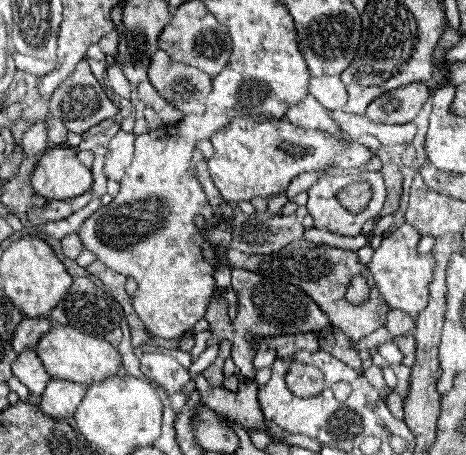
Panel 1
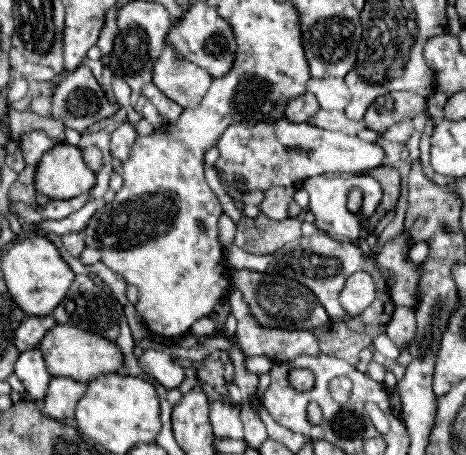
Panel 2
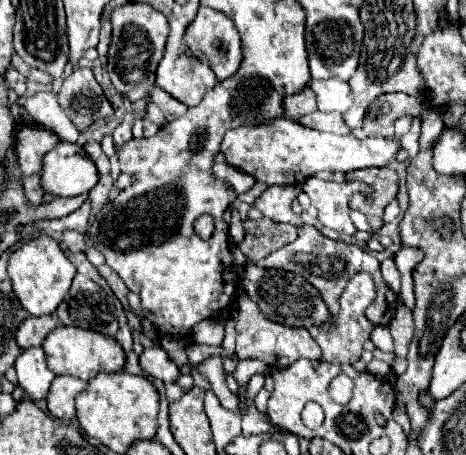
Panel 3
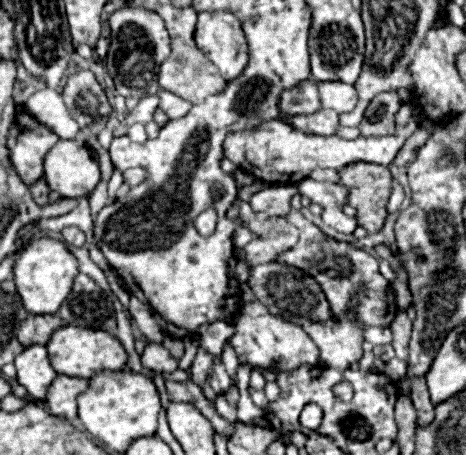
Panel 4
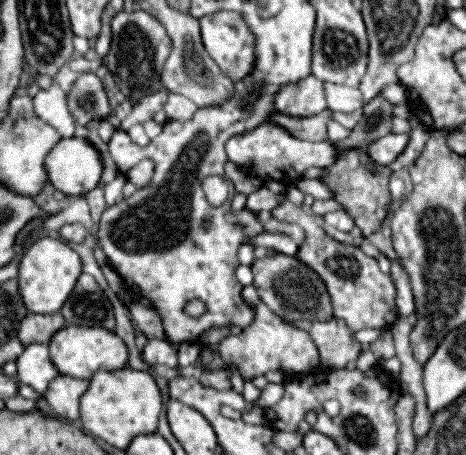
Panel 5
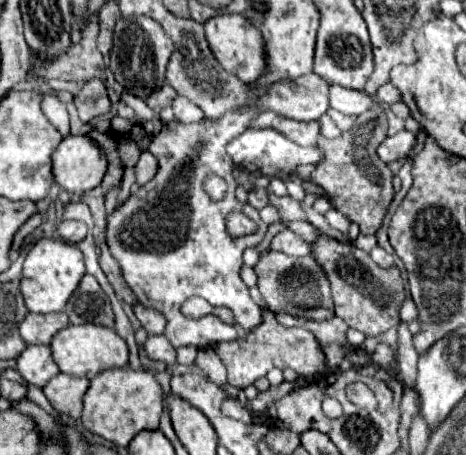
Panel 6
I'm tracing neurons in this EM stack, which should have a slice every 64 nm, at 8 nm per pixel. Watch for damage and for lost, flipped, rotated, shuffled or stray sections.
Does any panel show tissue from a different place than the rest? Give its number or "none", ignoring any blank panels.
none

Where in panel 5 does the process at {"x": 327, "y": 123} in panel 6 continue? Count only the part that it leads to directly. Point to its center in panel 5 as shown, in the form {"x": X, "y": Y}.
{"x": 336, "y": 132}

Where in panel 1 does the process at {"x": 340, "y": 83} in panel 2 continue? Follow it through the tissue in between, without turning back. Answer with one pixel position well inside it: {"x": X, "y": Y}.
{"x": 330, "y": 91}

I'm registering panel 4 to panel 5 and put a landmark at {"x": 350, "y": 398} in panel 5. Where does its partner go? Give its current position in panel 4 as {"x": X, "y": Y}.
{"x": 350, "y": 398}

